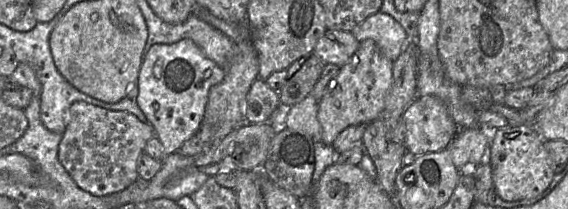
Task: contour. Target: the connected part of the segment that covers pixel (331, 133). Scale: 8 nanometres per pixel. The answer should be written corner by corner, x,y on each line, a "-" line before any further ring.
366,39
360,42
352,57
353,62
350,61
340,68
334,82
331,85
328,84
328,92
319,102
317,118
322,127
320,141
327,145
332,145
336,137
346,128
353,125
367,125
376,120
384,109
385,99
392,84
393,62
381,52
373,40

